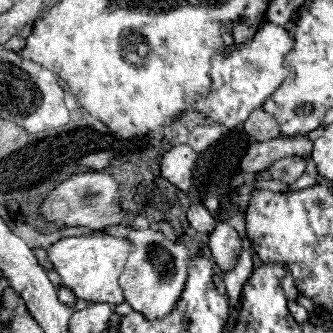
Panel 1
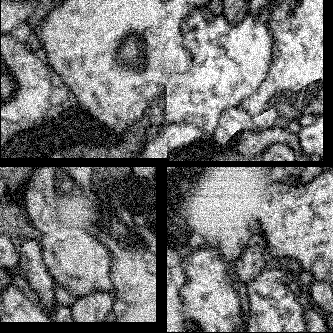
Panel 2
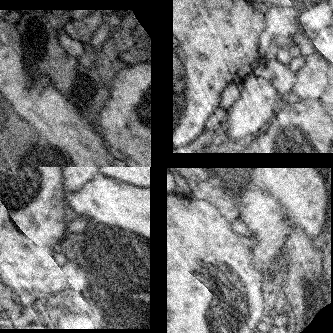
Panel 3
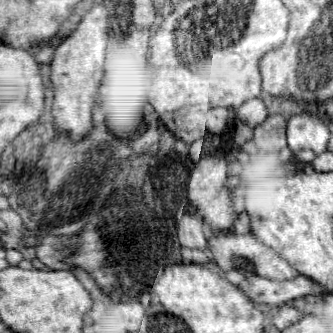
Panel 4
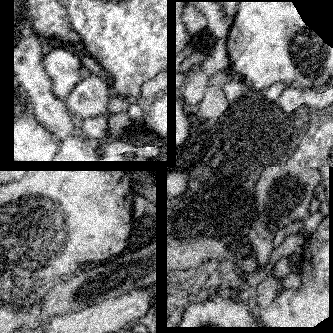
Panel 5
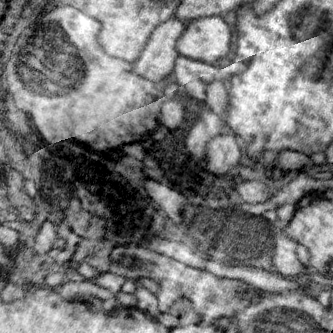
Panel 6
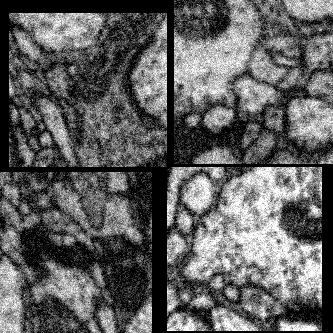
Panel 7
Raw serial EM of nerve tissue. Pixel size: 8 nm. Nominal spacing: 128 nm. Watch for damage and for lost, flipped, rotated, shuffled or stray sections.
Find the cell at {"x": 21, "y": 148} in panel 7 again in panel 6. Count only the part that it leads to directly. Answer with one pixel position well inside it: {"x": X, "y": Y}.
{"x": 114, "y": 282}

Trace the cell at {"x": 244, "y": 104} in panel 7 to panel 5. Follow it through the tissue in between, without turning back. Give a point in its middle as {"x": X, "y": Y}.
{"x": 24, "y": 58}

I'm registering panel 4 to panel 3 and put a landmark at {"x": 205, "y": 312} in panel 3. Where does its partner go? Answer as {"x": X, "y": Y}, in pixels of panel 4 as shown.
{"x": 242, "y": 40}

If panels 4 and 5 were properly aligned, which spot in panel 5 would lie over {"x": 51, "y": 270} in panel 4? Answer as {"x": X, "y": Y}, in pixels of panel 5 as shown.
{"x": 312, "y": 183}

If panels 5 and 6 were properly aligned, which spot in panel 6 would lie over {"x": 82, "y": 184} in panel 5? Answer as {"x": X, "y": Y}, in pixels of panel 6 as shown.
{"x": 116, "y": 96}

